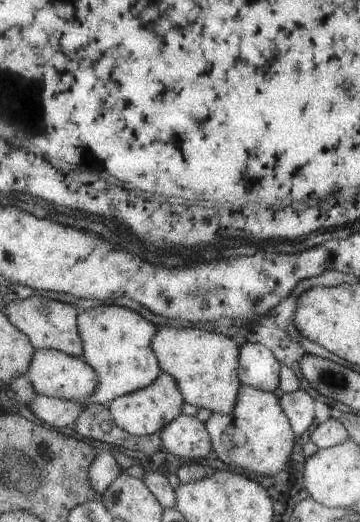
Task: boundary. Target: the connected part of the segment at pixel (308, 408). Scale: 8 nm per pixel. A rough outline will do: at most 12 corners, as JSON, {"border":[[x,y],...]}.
{"border":[[304,387],[279,403],[296,436],[313,423],[313,399]]}

